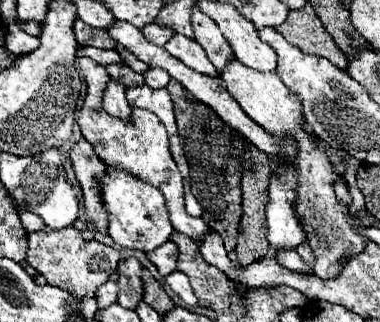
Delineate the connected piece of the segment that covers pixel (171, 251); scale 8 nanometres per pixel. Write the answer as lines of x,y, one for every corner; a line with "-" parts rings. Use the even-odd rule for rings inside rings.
166,242
162,246
158,246
158,250
146,252
146,258
158,268
158,272
174,272
176,268
176,256
178,256
178,248
172,242

